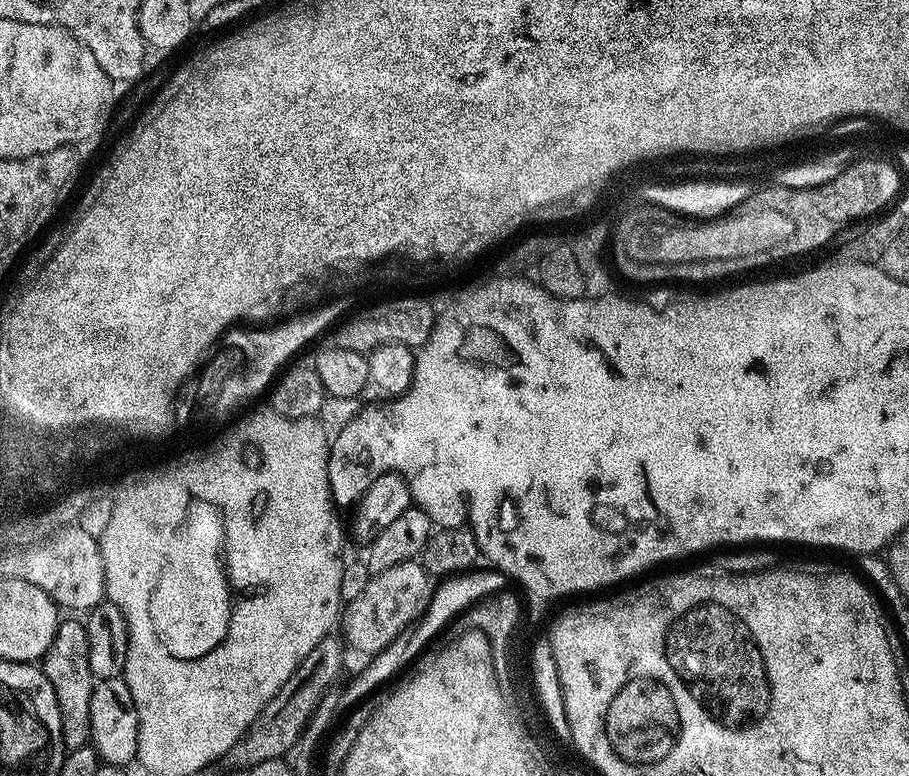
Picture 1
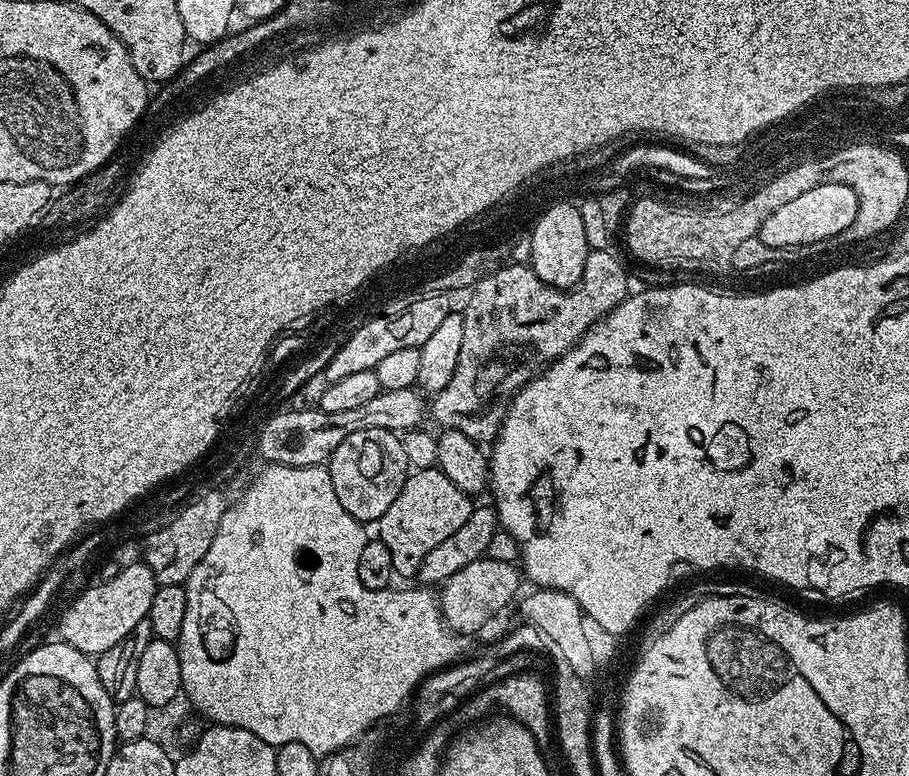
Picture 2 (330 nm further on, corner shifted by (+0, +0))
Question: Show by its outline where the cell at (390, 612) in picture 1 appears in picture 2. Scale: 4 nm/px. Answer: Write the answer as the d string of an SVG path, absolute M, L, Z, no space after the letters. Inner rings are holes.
M489 558L470 562L462 570L443 582L438 592L440 611L449 629L459 632L461 636L471 637L471 632L484 628L512 599L520 588L522 572L510 561L494 561Z

